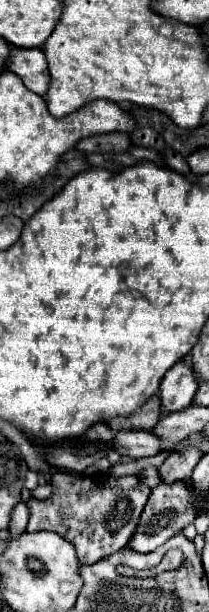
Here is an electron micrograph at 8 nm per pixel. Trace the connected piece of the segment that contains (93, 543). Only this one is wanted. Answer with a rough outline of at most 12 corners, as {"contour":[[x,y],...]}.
{"contour":[[54,475],[26,531],[54,531],[82,565],[132,539],[146,483]]}

